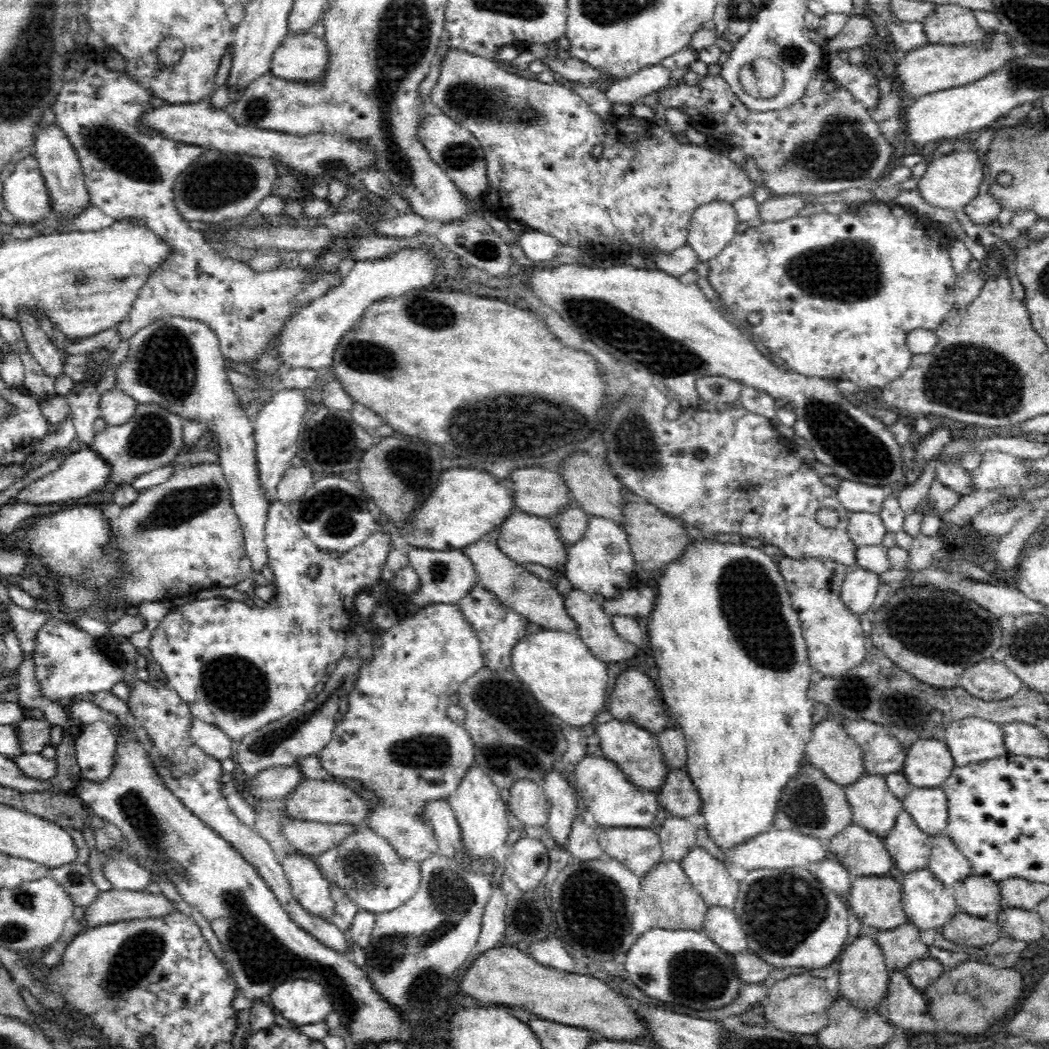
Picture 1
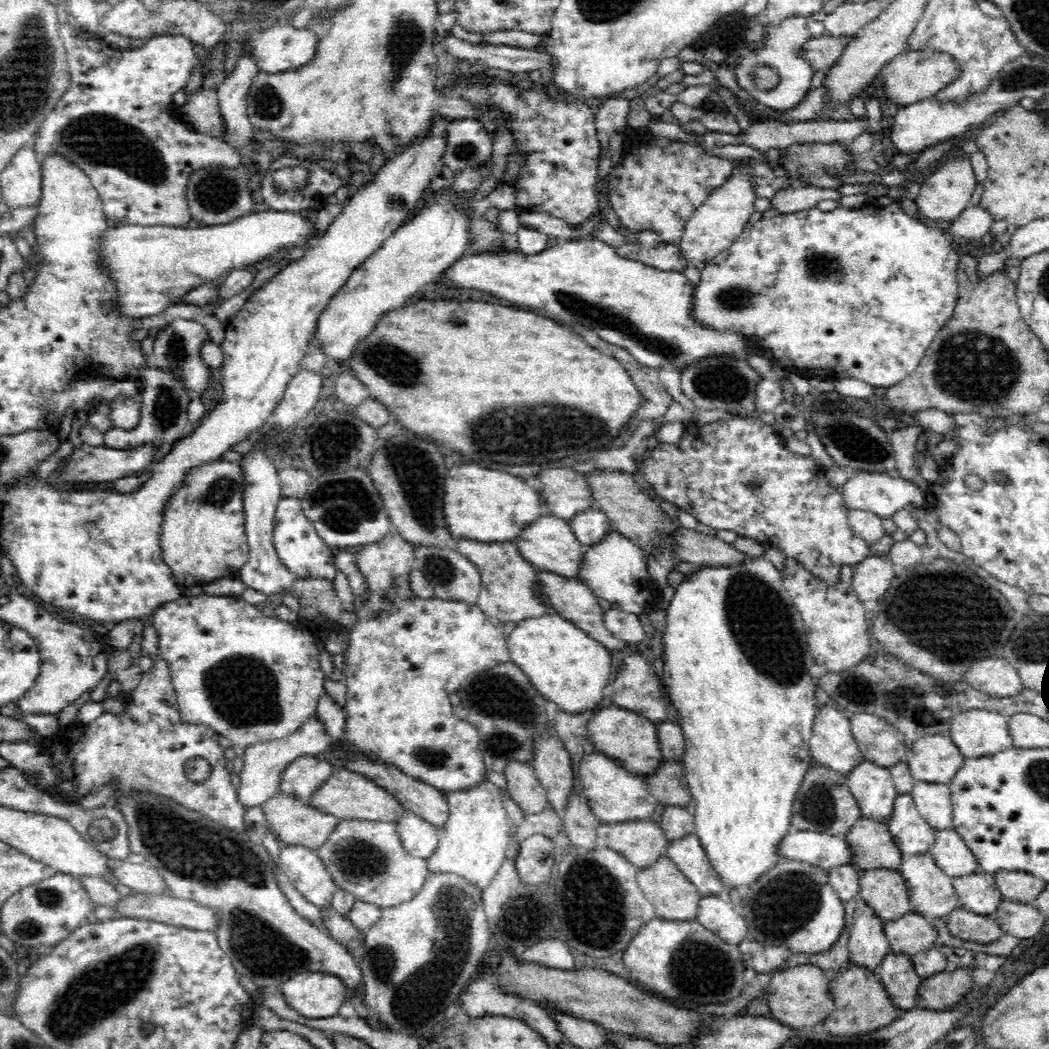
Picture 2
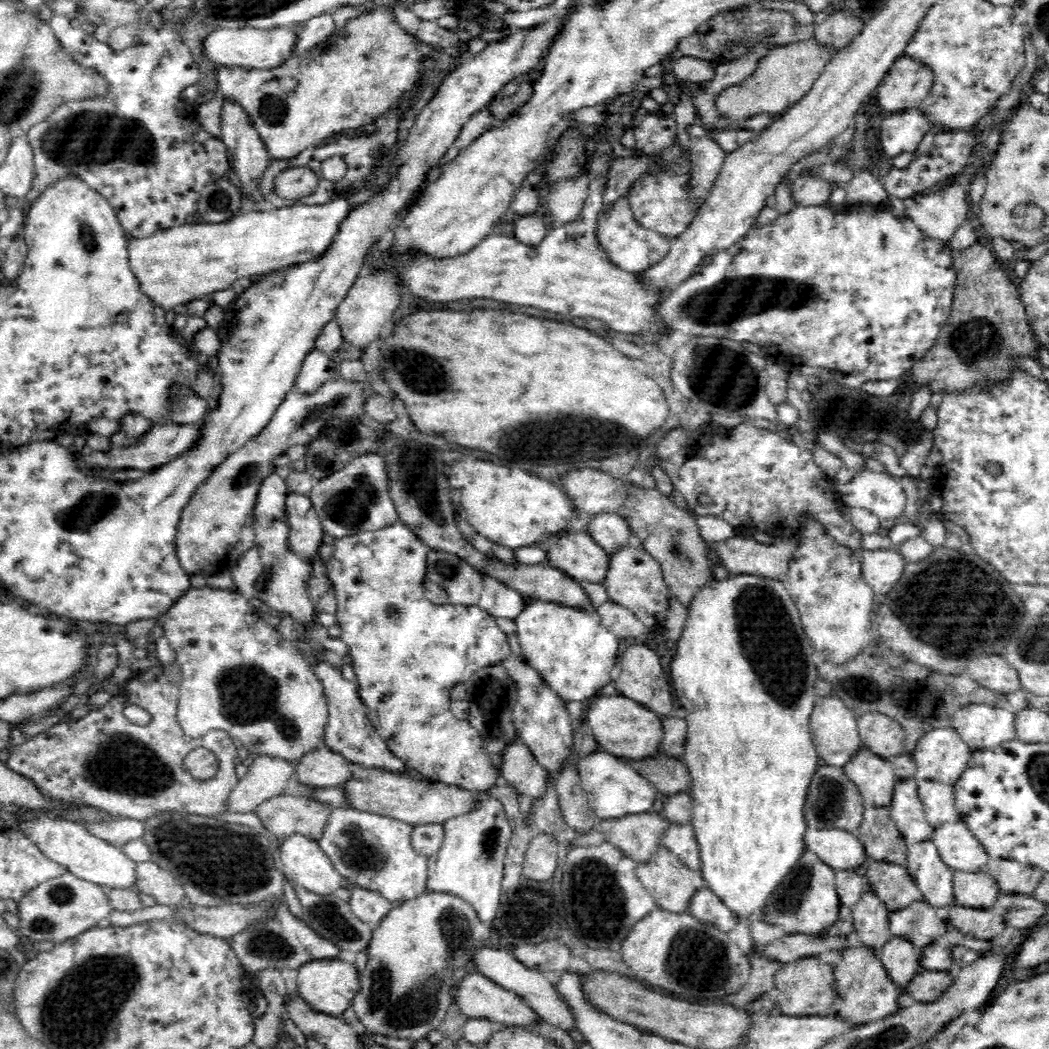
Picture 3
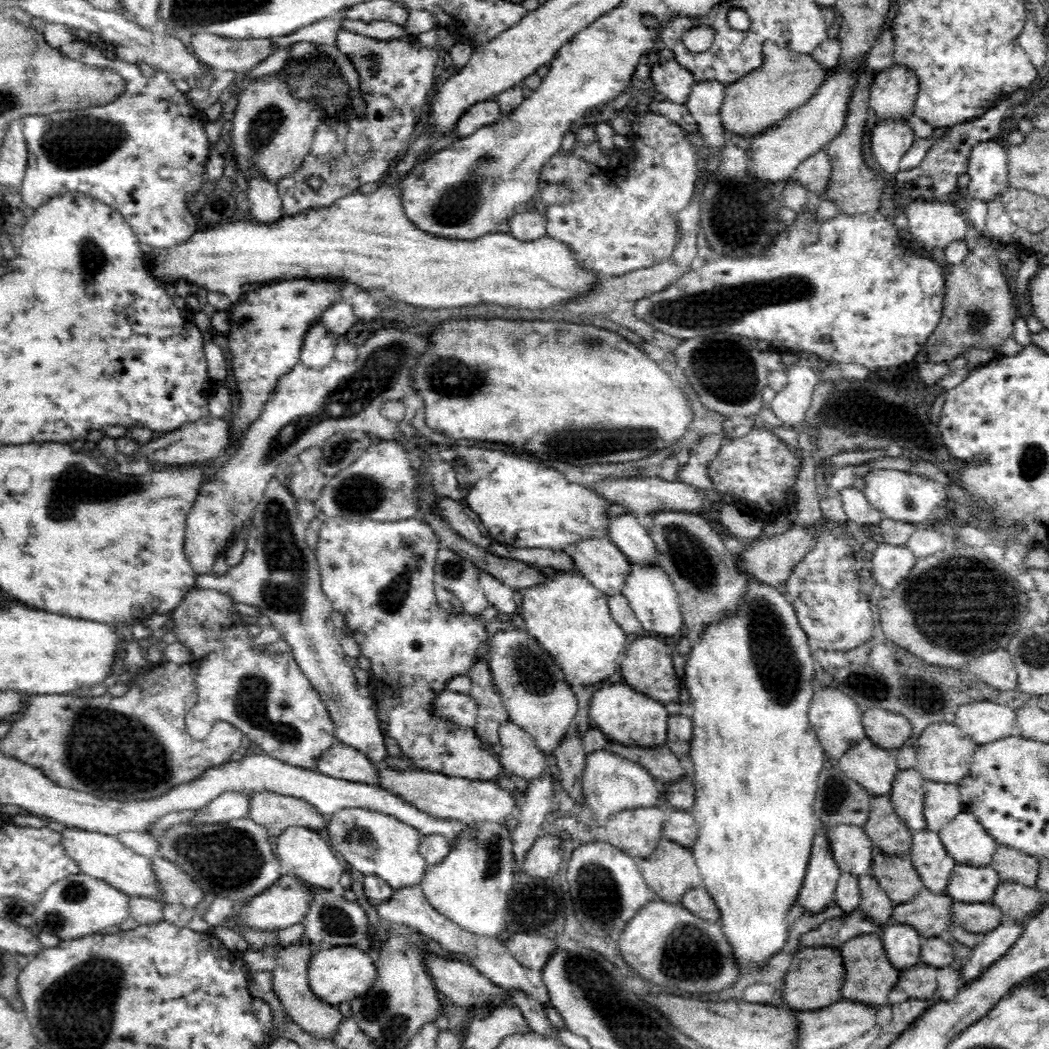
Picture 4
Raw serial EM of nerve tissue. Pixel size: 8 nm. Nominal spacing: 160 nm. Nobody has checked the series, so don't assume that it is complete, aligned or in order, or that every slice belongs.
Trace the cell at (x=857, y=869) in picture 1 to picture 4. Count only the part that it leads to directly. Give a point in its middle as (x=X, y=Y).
(x=890, y=837)

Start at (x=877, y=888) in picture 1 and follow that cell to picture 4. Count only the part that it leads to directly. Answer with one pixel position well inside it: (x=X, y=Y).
(x=898, y=877)

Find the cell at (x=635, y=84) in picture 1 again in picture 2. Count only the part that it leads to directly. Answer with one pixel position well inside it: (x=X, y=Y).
(x=614, y=114)

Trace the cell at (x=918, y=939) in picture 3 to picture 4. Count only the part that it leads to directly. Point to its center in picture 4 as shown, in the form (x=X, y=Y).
(x=930, y=914)

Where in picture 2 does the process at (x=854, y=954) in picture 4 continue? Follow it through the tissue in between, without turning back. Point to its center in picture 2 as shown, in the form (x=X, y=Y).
(x=861, y=1005)

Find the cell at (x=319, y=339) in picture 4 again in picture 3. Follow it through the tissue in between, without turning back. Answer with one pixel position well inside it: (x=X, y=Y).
(x=318, y=368)

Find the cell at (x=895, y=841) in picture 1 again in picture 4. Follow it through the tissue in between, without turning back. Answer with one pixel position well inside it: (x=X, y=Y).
(x=908, y=798)

